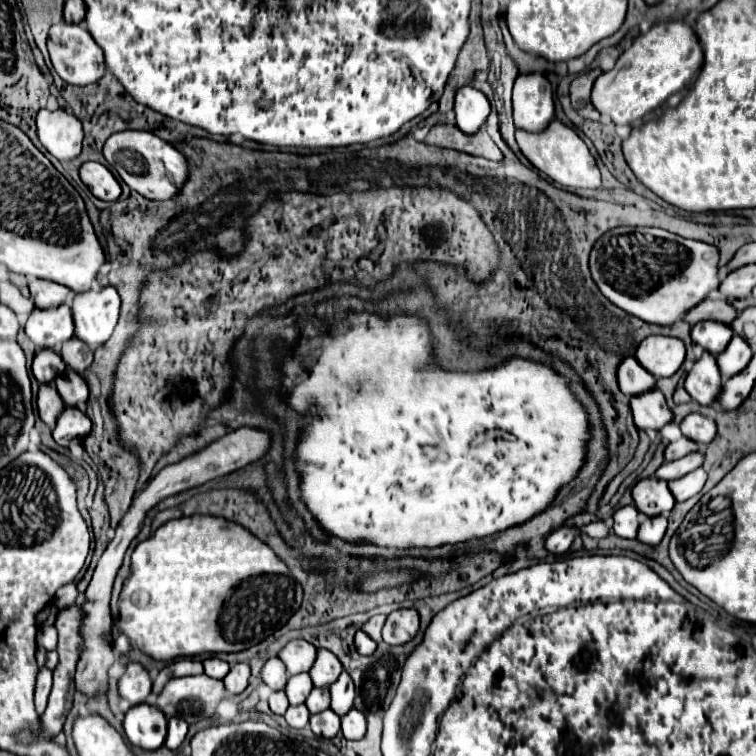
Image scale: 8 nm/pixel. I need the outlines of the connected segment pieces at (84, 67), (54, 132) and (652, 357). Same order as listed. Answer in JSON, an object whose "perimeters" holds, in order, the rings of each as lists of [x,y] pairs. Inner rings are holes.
{"perimeters":[[[[59,22],[51,26],[49,38],[47,38],[47,50],[53,62],[55,72],[67,82],[75,86],[87,86],[97,82],[105,74],[105,60],[103,50],[97,46],[97,42],[91,38],[89,30],[83,24],[67,24]]],[[[57,108],[55,112],[39,110],[37,136],[45,150],[59,162],[69,162],[81,154],[83,142],[81,122],[61,108]]],[[[647,336],[639,344],[635,358],[655,378],[667,378],[681,368],[685,360],[685,346],[679,338]]]]}

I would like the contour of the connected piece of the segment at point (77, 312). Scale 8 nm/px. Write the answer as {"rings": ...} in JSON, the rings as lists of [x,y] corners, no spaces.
{"rings":[[[105,286],[101,292],[75,294],[71,304],[75,336],[89,348],[105,344],[117,326],[119,304],[119,294],[111,286]]]}

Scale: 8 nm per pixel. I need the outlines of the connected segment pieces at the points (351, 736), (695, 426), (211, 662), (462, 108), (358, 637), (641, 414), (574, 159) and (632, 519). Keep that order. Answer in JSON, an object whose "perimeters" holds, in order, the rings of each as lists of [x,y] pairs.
{"perimeters":[[[[351,708],[343,718],[341,718],[341,732],[347,740],[359,740],[365,736],[365,730],[367,730],[367,722],[365,722],[365,716]]],[[[691,412],[689,416],[685,416],[685,420],[681,422],[681,430],[689,440],[693,440],[701,446],[707,446],[717,434],[715,422],[703,414],[697,414],[697,412]]],[[[207,658],[207,660],[203,660],[203,666],[205,666],[205,674],[211,678],[217,678],[217,680],[221,680],[229,672],[229,664],[219,658]]],[[[463,86],[455,96],[455,124],[463,134],[477,134],[491,114],[491,104],[483,92]]],[[[359,630],[359,632],[355,634],[355,648],[359,650],[359,654],[369,656],[369,654],[377,648],[377,644],[375,644],[371,638],[367,638],[367,634],[365,634],[363,630]]],[[[657,388],[649,394],[631,398],[631,410],[635,426],[639,430],[661,430],[663,426],[673,422],[673,412],[667,408],[665,398]]],[[[553,120],[551,126],[543,134],[529,134],[517,130],[517,144],[523,156],[543,174],[547,174],[557,186],[565,190],[581,190],[581,188],[601,188],[601,172],[587,144],[575,134],[575,130],[567,128],[559,120]]],[[[623,506],[615,512],[613,516],[615,524],[613,524],[613,532],[621,538],[637,538],[637,530],[639,530],[639,510],[635,506]]]]}

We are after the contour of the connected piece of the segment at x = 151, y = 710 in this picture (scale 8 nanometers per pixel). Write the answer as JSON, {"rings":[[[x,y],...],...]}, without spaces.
{"rings":[[[137,704],[127,710],[123,728],[127,740],[133,746],[139,746],[143,750],[155,750],[165,742],[167,718],[163,716],[163,712],[157,710],[157,706]]]}

